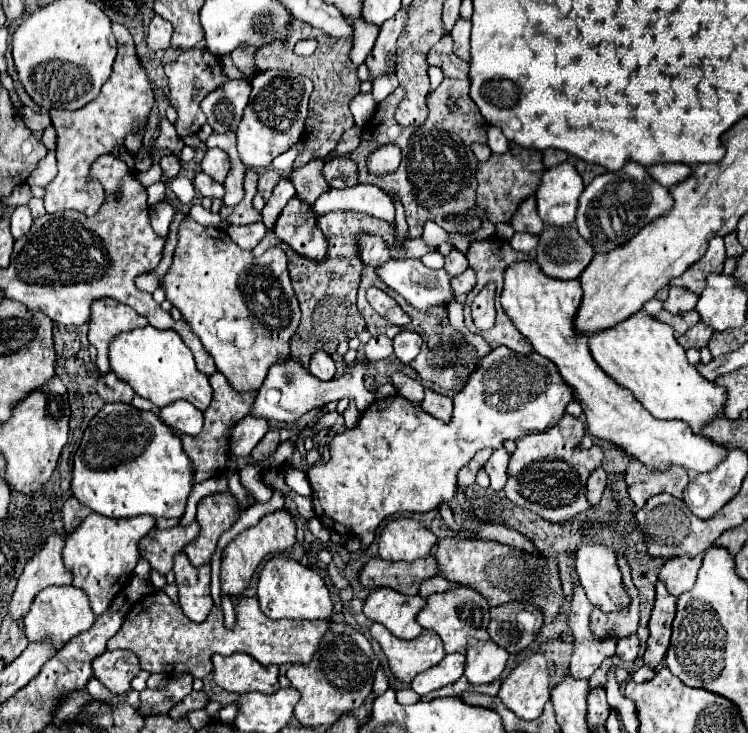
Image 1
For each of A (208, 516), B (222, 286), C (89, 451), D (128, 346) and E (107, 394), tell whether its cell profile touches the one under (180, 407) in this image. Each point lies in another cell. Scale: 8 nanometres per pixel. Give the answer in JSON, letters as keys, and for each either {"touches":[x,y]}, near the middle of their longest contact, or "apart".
{"A":"apart","B":"apart","C":{"touches":[165,422]},"D":{"touches":[183,400]},"E":"apart"}

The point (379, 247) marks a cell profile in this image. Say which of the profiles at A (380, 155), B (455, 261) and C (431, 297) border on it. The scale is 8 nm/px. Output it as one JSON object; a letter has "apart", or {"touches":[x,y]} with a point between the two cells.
{"A":"apart","B":"apart","C":{"touches":[384,262]}}

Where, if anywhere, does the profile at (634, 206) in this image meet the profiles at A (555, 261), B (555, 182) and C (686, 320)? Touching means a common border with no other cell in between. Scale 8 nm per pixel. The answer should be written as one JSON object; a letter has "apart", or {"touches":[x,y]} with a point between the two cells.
{"A":{"touches":[582,238]},"B":{"touches":[578,203]},"C":"apart"}

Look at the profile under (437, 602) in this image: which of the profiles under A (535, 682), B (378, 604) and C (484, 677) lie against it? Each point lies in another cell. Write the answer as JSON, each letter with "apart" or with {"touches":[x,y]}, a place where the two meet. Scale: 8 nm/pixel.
{"A":"apart","B":{"touches":[418,613]},"C":{"touches":[474,639]}}

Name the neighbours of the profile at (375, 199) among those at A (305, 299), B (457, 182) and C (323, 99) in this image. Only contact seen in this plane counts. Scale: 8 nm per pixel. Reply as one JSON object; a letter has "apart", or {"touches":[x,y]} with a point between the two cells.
{"A":{"touches":[368,215]},"B":{"touches":[382,190]},"C":"apart"}

